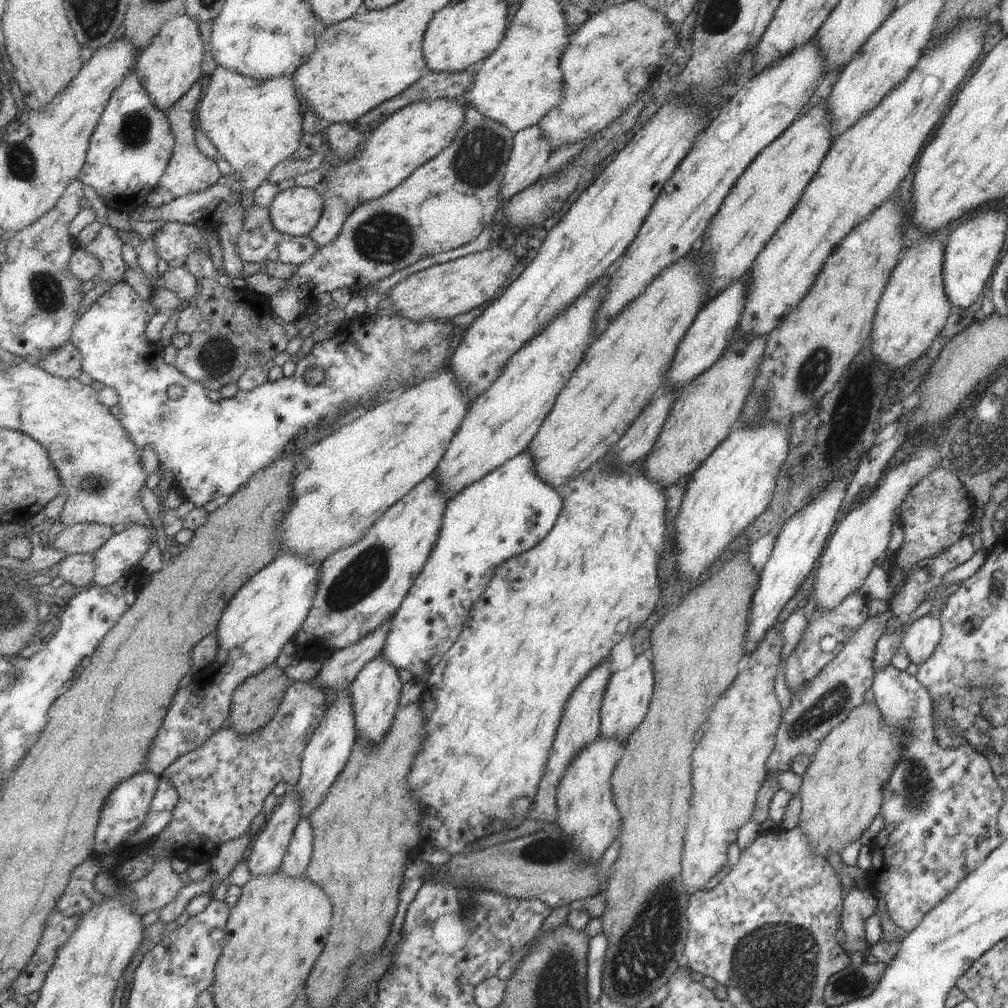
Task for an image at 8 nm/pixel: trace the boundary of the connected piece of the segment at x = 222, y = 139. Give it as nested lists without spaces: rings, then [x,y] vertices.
[[[223,65],[213,71],[208,90],[201,99],[198,124],[231,162],[234,172],[242,176],[245,184],[242,204],[252,204],[255,190],[269,179],[271,170],[297,152],[303,138],[299,100],[294,77],[255,80]]]

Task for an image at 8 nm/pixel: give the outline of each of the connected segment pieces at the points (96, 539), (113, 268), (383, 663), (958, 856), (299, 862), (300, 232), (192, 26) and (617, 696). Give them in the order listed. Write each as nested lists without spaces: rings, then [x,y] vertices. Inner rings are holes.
[[[77,524],[77,526],[65,527],[54,538],[55,550],[61,550],[68,555],[75,553],[93,554],[101,550],[113,533],[113,526],[107,524]]]
[[[105,226],[93,242],[84,246],[101,262],[101,272],[93,280],[95,283],[116,285],[124,281],[127,266],[123,260],[123,242],[115,231],[115,228]]]
[[[377,655],[359,672],[357,680],[351,684],[349,690],[353,696],[353,712],[355,712],[355,726],[357,729],[357,740],[365,742],[381,742],[385,734],[393,728],[397,712],[399,712],[399,700],[401,700],[401,688],[403,680],[399,676],[400,669],[389,664],[383,656]]]
[[[889,665],[873,672],[870,688],[875,708],[885,724],[901,728],[903,734],[909,734],[909,740],[901,740],[901,758],[893,766],[881,792],[878,814],[884,820],[884,827],[868,846],[872,865],[866,873],[869,881],[866,887],[875,898],[879,894],[879,898],[885,901],[889,920],[908,933],[935,904],[953,892],[953,888],[987,858],[987,854],[1001,846],[1003,838],[997,832],[997,816],[1004,802],[1003,794],[989,767],[989,756],[978,753],[968,744],[946,750],[935,743],[932,702],[927,690],[915,678]]]
[[[302,818],[300,825],[293,834],[292,844],[289,845],[288,853],[285,855],[281,870],[289,878],[297,878],[299,874],[303,876],[307,866],[311,864],[311,854],[313,854],[313,825],[310,819]]]
[[[293,186],[281,191],[270,206],[277,230],[296,237],[310,235],[325,212],[325,200],[317,188]]]
[[[186,12],[183,16],[165,22],[153,42],[140,51],[137,57],[135,74],[149,91],[153,104],[161,112],[169,112],[202,77],[203,54],[209,49],[206,45],[197,19]]]
[[[638,653],[635,664],[623,672],[617,672],[609,680],[607,692],[601,706],[601,733],[603,738],[617,738],[625,745],[629,740],[629,734],[637,726],[641,726],[652,705],[653,696],[655,696],[655,673],[653,662]]]

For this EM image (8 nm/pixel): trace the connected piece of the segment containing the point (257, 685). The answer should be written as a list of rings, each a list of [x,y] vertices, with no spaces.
[[[276,663],[273,666],[269,666],[265,672],[261,672],[261,674],[252,676],[249,680],[246,680],[237,688],[237,692],[233,694],[233,704],[229,721],[230,726],[237,728],[237,732],[243,734],[243,736],[255,734],[261,728],[269,726],[269,722],[279,712],[281,703],[285,698],[285,693],[288,692],[291,683],[287,674]]]

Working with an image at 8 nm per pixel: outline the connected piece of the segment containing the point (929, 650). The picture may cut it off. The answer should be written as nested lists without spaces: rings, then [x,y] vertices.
[[[927,615],[919,617],[909,626],[905,626],[901,646],[905,649],[909,662],[917,667],[923,664],[933,654],[940,636],[940,622]]]

